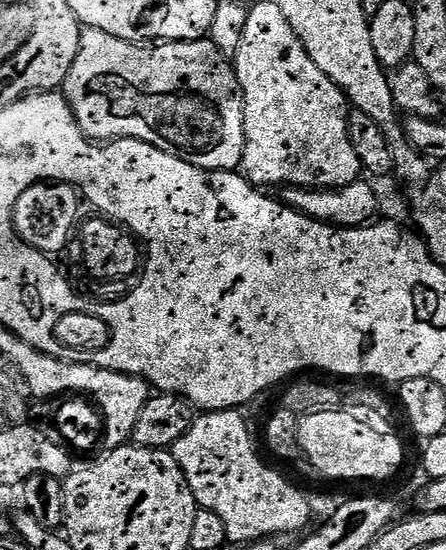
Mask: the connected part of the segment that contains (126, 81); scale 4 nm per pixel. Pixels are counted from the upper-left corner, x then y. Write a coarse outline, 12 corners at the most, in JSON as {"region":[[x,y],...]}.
{"region":[[85,28],[63,85],[94,142],[241,168],[245,98],[208,38]]}

